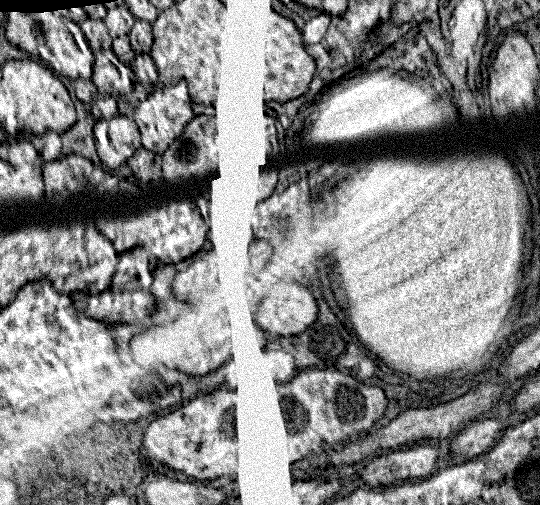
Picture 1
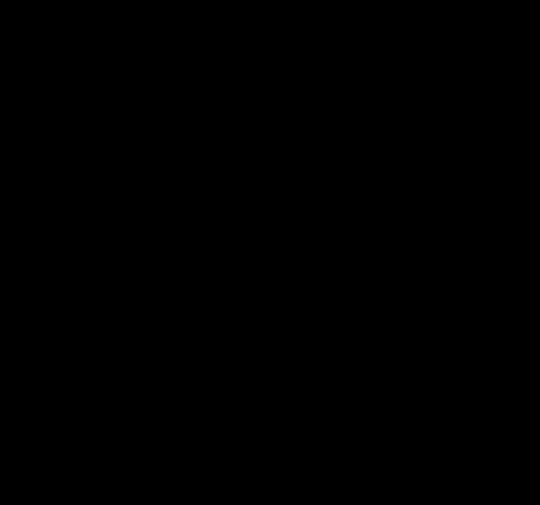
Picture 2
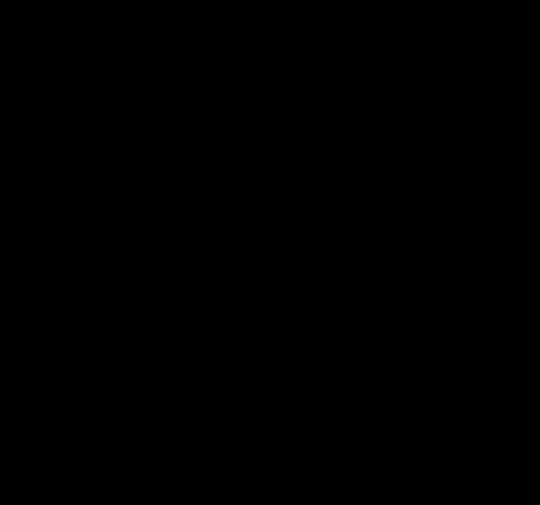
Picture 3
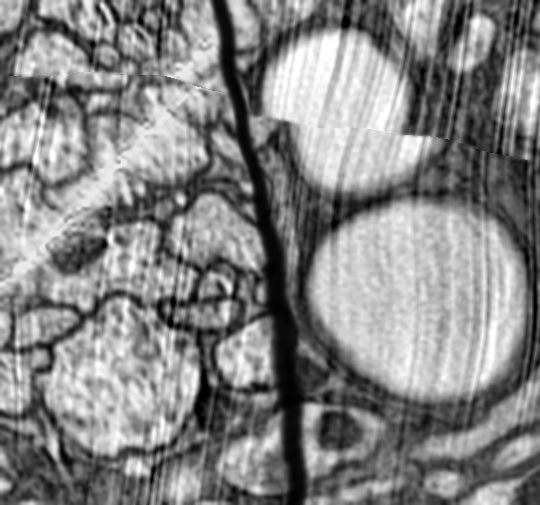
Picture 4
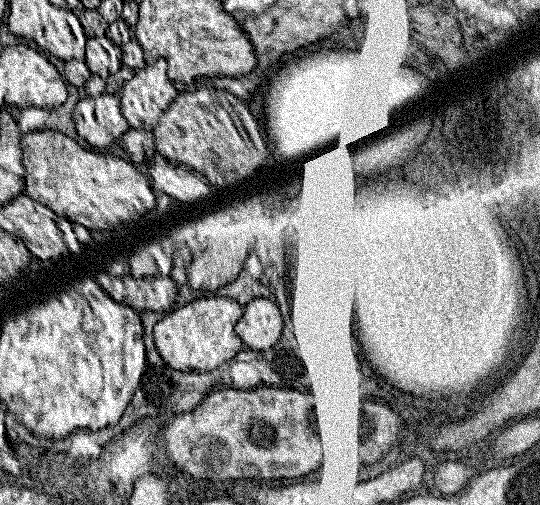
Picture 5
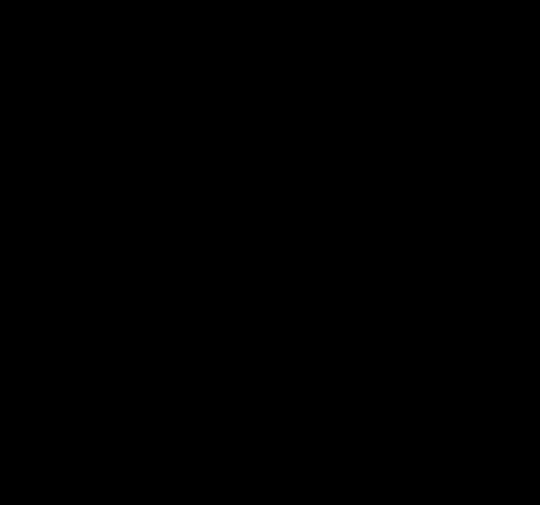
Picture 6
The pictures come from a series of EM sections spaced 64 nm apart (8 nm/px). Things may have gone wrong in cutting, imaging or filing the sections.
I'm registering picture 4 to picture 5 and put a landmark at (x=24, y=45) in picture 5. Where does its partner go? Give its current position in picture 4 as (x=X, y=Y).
(x=52, y=28)

